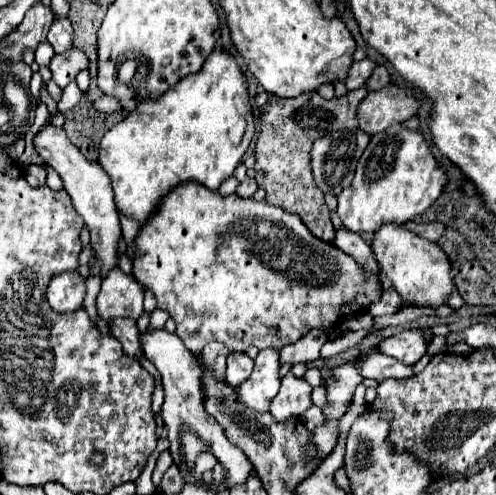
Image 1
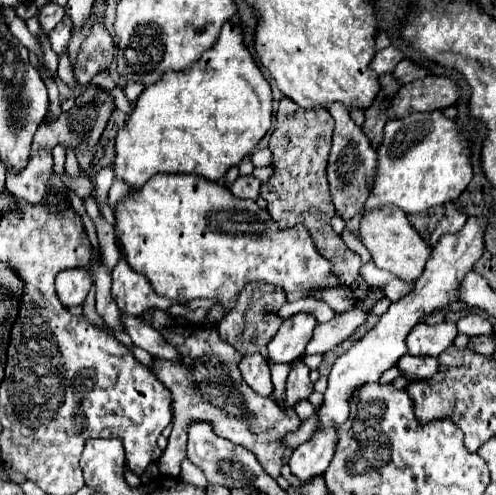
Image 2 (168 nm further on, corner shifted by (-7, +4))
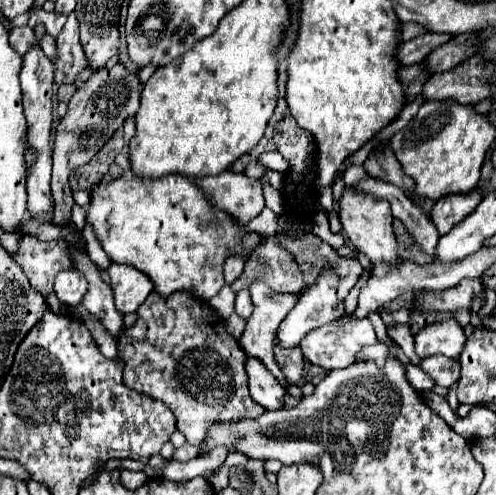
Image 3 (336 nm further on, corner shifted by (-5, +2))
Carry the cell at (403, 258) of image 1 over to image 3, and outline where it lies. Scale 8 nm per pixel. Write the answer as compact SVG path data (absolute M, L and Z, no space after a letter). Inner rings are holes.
M347 188L341 198L339 218L341 218L341 226L345 230L345 236L351 240L355 250L363 252L371 260L371 264L387 262L387 264L397 266L403 262L403 258L399 256L399 244L397 244L397 238L393 232L393 214L391 214L391 206L387 200L379 200L371 194L363 196L361 192Z

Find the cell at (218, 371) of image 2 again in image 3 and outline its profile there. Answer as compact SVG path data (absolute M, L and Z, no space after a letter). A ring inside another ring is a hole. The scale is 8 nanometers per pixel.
M151 292L149 300L137 310L137 322L119 336L119 354L125 362L123 382L165 402L177 416L177 430L191 446L199 446L213 424L257 418L263 408L249 396L243 370L247 354L227 334L225 320L189 294L175 292L163 298Z

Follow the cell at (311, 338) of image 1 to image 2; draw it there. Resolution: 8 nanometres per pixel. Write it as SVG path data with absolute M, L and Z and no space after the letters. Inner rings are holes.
M369 288L369 294L361 300L361 304L353 306L347 312L335 314L329 322L317 324L315 334L311 342L307 344L305 354L325 354L339 346L343 340L347 340L369 316L369 310L377 300L383 298L383 292L379 288Z

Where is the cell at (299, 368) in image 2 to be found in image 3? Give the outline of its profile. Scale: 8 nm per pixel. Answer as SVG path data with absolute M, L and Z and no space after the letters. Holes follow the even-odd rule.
M277 344L273 346L275 350L275 360L281 368L281 372L285 374L289 384L297 384L303 378L303 354L301 348L293 348L293 350L283 350Z

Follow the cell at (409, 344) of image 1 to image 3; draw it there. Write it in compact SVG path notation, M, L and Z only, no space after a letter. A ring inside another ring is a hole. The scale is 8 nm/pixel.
M455 318L433 322L415 334L415 354L419 358L437 354L455 358L461 354L463 344L465 344L465 334Z

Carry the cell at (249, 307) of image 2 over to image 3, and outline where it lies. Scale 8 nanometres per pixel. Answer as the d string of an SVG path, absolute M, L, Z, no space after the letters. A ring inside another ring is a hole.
M267 238L245 264L245 274L231 286L235 292L249 288L247 282L263 280L275 292L301 292L303 276L289 252L279 248L275 238Z

